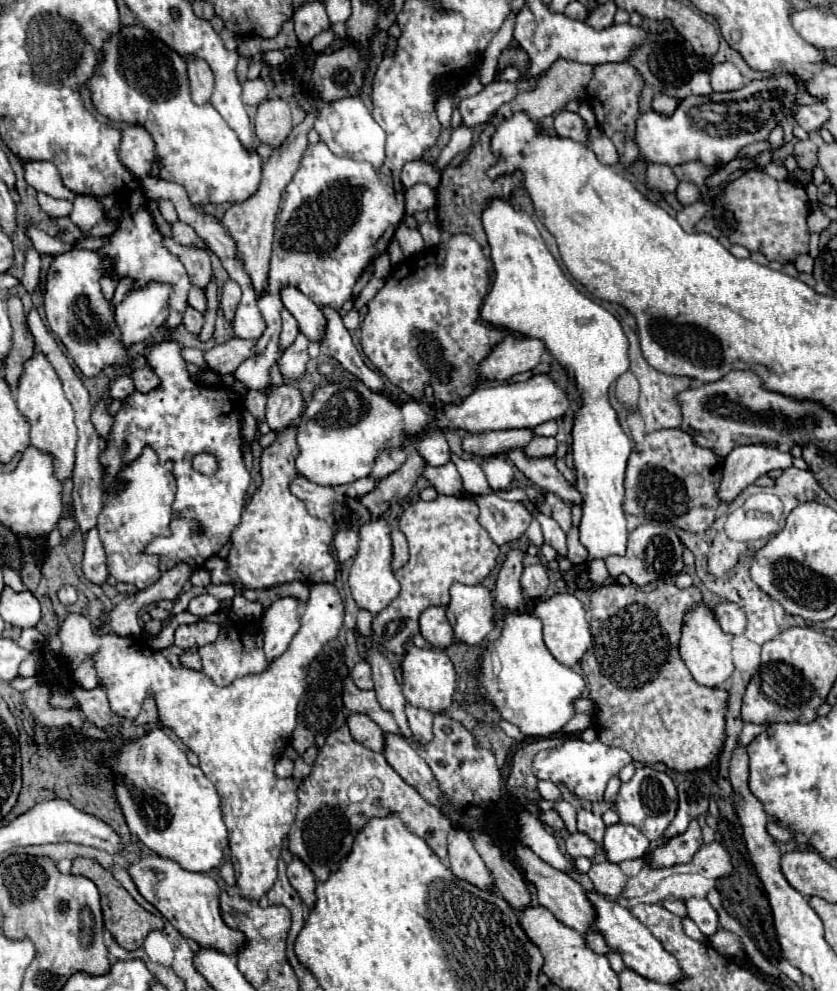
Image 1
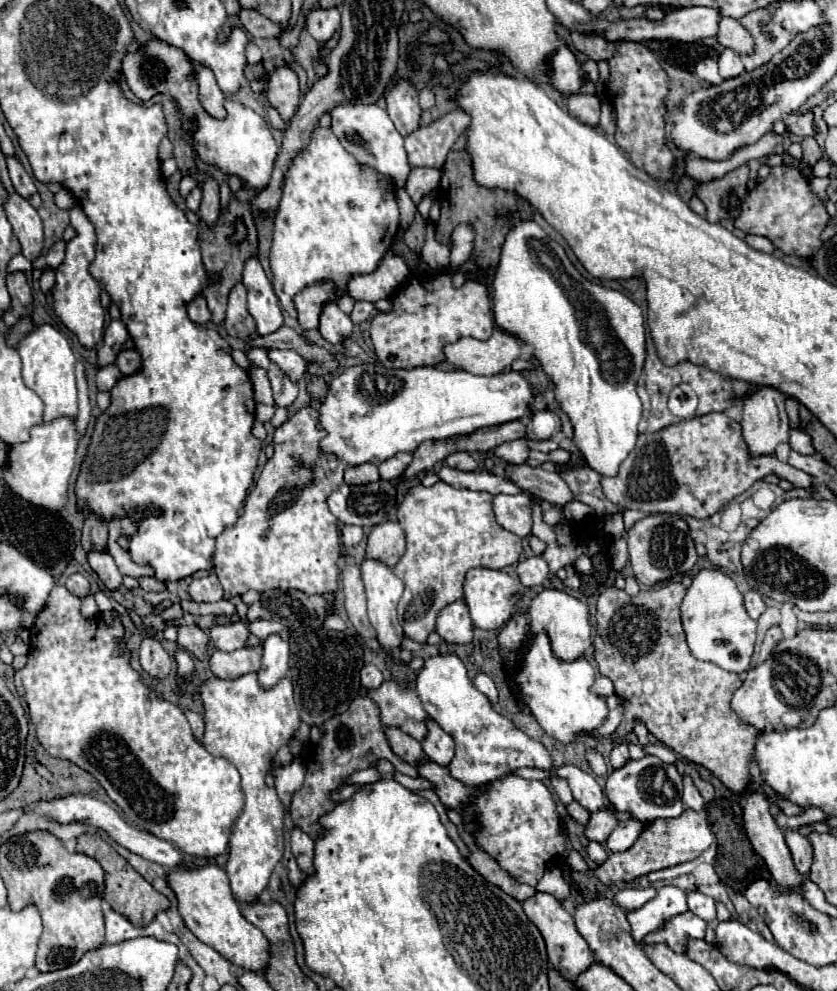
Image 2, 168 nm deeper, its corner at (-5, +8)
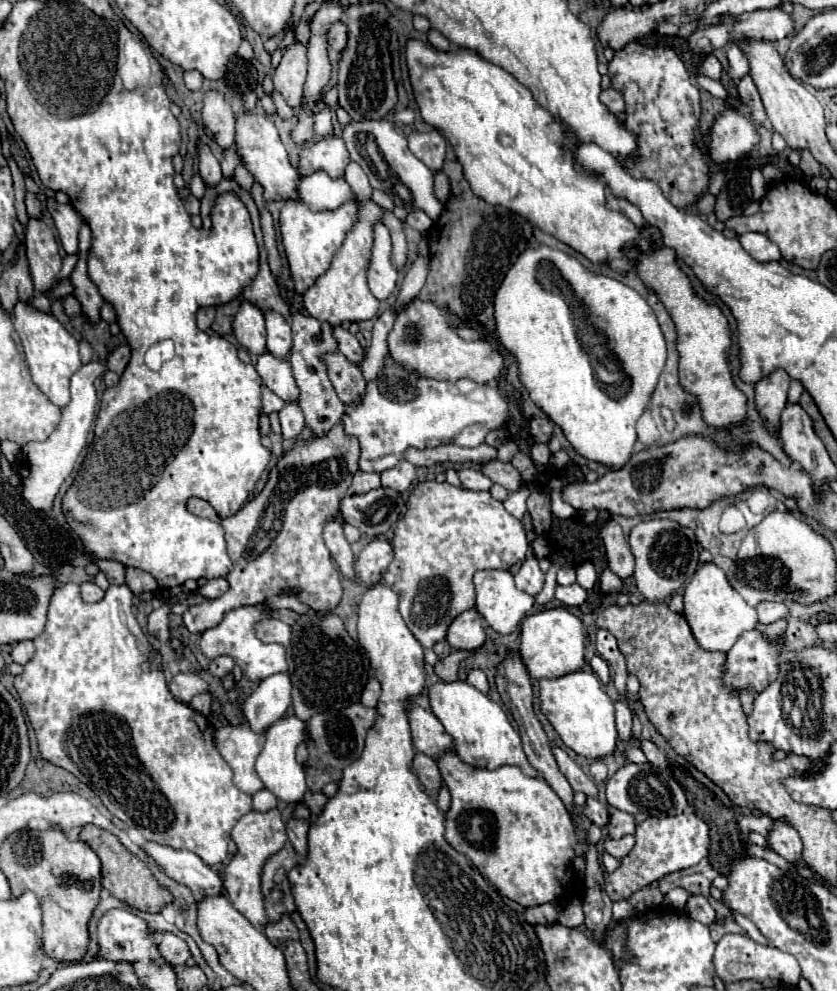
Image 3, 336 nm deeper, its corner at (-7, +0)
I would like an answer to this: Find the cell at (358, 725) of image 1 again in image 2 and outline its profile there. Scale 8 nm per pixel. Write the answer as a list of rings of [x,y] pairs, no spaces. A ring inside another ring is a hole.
[[[386,727],[386,729],[384,729],[384,735],[386,735],[392,751],[394,751],[400,759],[404,759],[406,763],[418,765],[420,761],[428,759],[426,753],[422,751],[420,741],[412,739],[412,737],[406,735],[404,731],[400,731],[400,729],[396,729],[396,727]]]

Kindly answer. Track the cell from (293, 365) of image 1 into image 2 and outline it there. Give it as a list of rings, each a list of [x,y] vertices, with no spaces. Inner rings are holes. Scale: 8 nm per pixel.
[[[268,351],[268,357],[292,379],[298,381],[306,369],[308,369],[308,359],[304,359],[296,351]]]

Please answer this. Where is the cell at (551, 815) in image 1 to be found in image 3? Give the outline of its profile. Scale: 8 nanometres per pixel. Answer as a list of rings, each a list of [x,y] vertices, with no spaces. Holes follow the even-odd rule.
[[[590,797],[588,801],[586,801],[586,817],[590,817],[592,819],[592,823],[596,823],[596,825],[600,825],[600,827],[606,827],[606,823],[608,823],[608,807],[604,805],[604,803],[600,803],[598,799],[594,799],[594,797]]]

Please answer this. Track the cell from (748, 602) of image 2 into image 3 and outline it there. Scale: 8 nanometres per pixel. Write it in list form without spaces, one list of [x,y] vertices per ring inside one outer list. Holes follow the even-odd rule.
[[[764,601],[756,607],[758,611],[758,621],[764,625],[770,625],[782,617],[788,615],[788,607],[784,603],[772,603],[772,601]]]

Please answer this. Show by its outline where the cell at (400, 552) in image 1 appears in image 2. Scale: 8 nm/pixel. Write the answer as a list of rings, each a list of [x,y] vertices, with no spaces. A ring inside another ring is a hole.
[[[386,521],[372,529],[368,535],[366,557],[380,557],[386,565],[396,565],[406,551],[406,537],[398,523]]]

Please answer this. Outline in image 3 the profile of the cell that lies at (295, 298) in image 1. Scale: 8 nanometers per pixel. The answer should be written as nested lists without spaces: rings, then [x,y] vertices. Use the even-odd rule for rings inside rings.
[[[336,327],[336,329],[334,329],[334,337],[336,337],[336,341],[338,341],[338,351],[340,351],[348,361],[360,365],[360,363],[366,359],[364,347],[360,347],[358,339],[356,339],[350,331],[346,331],[346,329],[342,329],[342,327]]]

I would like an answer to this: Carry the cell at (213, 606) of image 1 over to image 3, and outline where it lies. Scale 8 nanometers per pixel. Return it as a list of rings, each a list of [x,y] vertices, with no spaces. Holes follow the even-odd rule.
[[[210,579],[206,585],[202,585],[198,589],[198,593],[208,597],[208,599],[214,599],[214,597],[220,597],[226,589],[228,589],[228,581],[226,579]]]

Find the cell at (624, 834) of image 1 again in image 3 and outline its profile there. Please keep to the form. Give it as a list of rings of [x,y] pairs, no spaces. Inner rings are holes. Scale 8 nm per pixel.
[[[626,835],[626,837],[620,837],[620,839],[606,839],[604,841],[604,849],[606,853],[610,853],[612,857],[616,859],[622,859],[624,855],[628,855],[634,847],[634,837],[632,835]]]

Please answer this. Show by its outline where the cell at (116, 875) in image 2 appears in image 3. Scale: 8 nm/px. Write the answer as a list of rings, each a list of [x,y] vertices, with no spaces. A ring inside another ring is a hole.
[[[84,825],[80,839],[86,841],[100,857],[102,861],[102,885],[118,899],[122,899],[126,905],[136,907],[140,911],[148,911],[148,913],[158,913],[164,905],[172,903],[172,895],[166,887],[162,887],[156,877],[152,875],[152,871],[148,869],[148,865],[138,859],[136,855],[132,855],[120,841],[116,835],[112,835],[106,829],[100,829],[96,825]]]

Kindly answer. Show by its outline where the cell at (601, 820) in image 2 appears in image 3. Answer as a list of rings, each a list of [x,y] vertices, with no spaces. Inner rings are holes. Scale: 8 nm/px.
[[[610,811],[610,823],[608,823],[608,835],[612,839],[620,839],[628,833],[634,833],[636,829],[636,821],[634,821],[634,815],[630,813],[624,813],[624,811]]]

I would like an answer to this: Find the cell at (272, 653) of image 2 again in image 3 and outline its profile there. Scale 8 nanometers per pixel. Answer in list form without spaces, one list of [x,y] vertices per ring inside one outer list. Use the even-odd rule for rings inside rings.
[[[276,673],[260,681],[256,691],[244,701],[242,713],[254,733],[266,733],[278,717],[292,705],[290,679],[286,673]]]

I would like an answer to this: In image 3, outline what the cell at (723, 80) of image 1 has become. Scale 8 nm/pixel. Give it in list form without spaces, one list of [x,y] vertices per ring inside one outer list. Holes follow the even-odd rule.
[[[738,43],[730,45],[730,49],[728,49],[728,61],[730,61],[730,75],[734,79],[740,79],[740,77],[744,77],[750,71],[746,53],[740,49]]]

